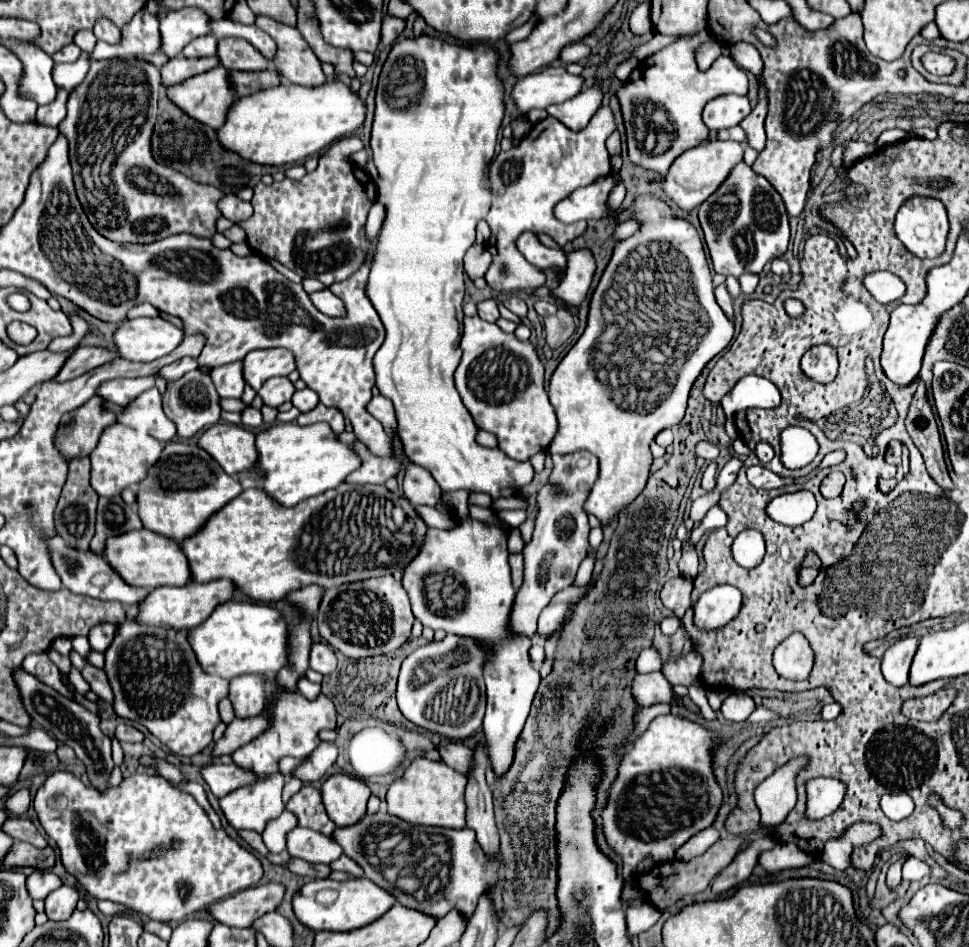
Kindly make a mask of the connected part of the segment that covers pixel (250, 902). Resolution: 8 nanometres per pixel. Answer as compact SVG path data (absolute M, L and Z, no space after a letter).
M268 883L268 885L244 889L234 897L220 899L204 907L204 911L216 923L224 923L228 927L250 927L256 917L274 911L276 905L280 905L282 895L284 895L282 885Z

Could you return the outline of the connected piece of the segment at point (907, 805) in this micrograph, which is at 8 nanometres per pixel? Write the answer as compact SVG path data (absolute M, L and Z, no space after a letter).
M884 795L880 800L880 807L884 815L893 821L900 821L914 811L914 803L908 795Z

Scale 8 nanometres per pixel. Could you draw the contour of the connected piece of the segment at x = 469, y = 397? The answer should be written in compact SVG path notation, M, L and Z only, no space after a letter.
M474 315L474 317L464 317L462 321L460 349L462 349L462 359L454 373L456 389L468 413L472 415L476 427L496 435L498 449L502 449L510 459L526 461L530 455L544 451L558 429L558 421L554 415L554 407L548 401L548 393L544 389L544 365L540 363L534 345L530 341L518 341L514 333L504 333L498 325L488 323L478 315Z

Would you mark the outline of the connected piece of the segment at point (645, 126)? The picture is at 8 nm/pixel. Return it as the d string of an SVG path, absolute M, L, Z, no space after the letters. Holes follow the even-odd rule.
M700 31L696 35L690 35L688 39L682 37L674 41L656 55L650 55L648 59L638 63L630 77L618 87L616 95L626 127L628 157L634 165L666 175L668 167L678 155L692 147L698 147L708 139L708 127L702 123L704 105L720 95L748 93L746 71L740 69L728 55L718 57L706 73L698 71L694 49L704 41L710 41L708 31ZM634 113L642 115L642 119L634 121Z

